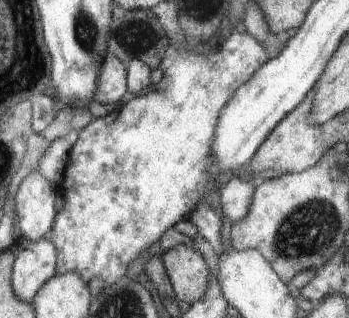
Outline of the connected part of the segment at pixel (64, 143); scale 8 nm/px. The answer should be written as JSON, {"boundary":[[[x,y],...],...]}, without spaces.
{"boundary":[[[74,129],[66,136],[51,142],[50,148],[40,159],[39,167],[36,170],[40,172],[52,185],[60,187],[63,182],[66,162],[69,160],[69,151],[79,139],[81,129]]]}

